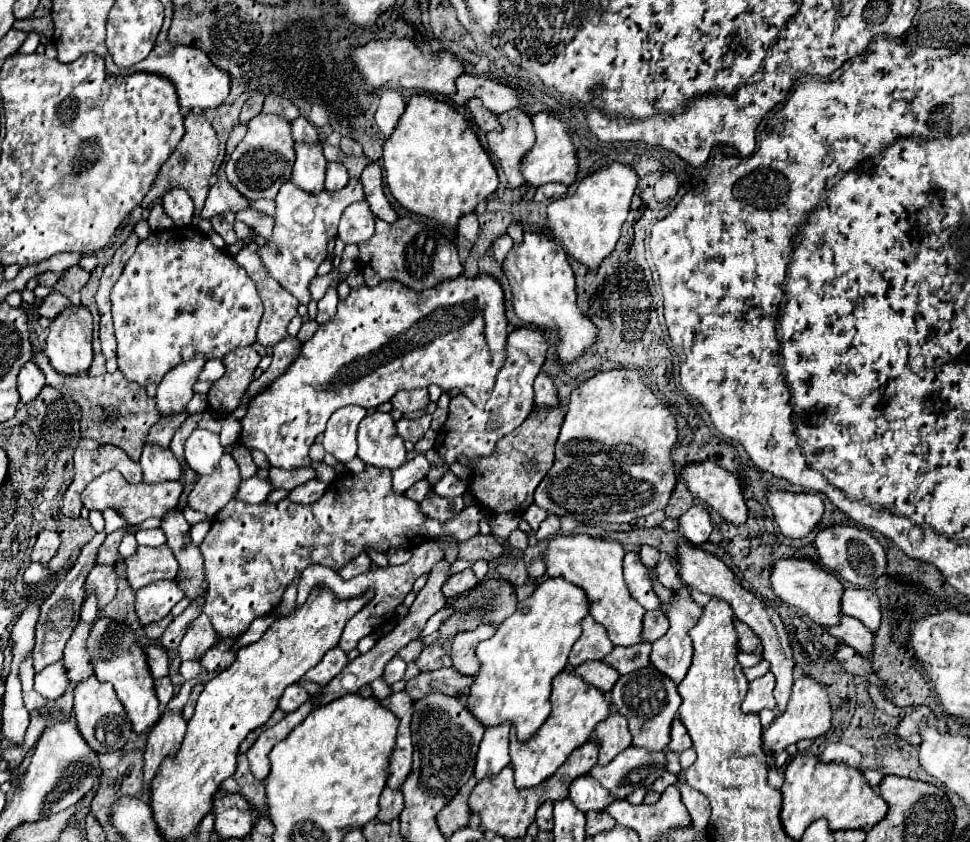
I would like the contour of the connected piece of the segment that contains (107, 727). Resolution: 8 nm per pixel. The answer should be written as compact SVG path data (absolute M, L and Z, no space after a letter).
M95 675L81 681L75 687L75 707L73 709L75 709L75 719L77 719L77 725L79 725L79 731L83 733L89 747L97 753L121 751L125 747L125 743L129 741L131 733L133 733L131 721L125 713L123 703L117 699L113 685L97 681Z

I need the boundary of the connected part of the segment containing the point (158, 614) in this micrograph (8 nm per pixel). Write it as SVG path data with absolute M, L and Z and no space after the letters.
M175 581L151 583L151 585L143 587L141 591L137 591L135 607L137 607L141 625L161 621L165 615L169 615L173 605L177 605L183 597L185 597L185 593L179 589L179 585Z

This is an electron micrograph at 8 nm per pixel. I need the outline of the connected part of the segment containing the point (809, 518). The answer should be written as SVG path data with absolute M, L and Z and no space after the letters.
M769 491L769 505L775 521L787 539L807 537L823 517L823 501L815 493Z

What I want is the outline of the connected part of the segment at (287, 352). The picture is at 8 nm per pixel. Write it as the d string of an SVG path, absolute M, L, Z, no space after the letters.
M285 337L283 341L279 341L273 347L272 361L269 369L259 379L252 381L247 395L243 395L241 398L241 403L251 398L251 395L257 395L259 391L263 391L269 383L272 383L273 379L283 375L287 367L289 367L289 363L293 363L293 359L297 359L297 351L299 349L301 349L301 341L295 339L295 337Z

